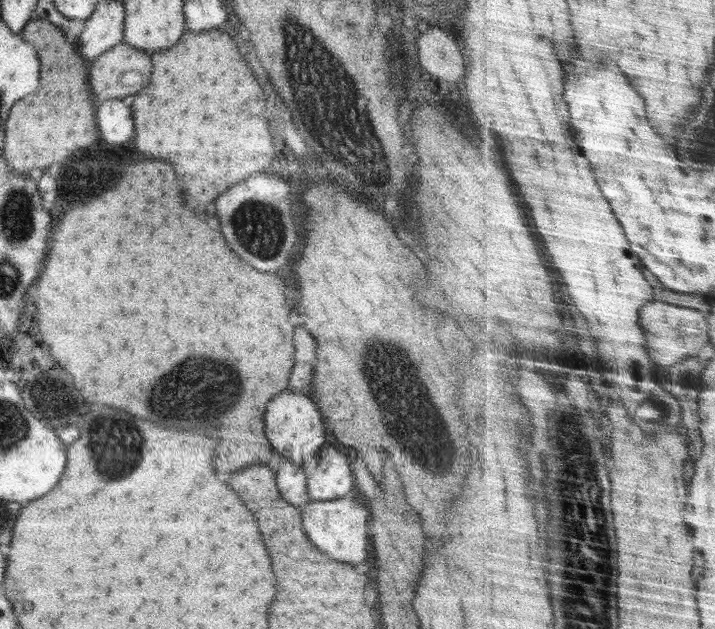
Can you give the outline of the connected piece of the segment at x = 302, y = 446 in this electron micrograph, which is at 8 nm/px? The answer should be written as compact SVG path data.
M290 387L269 400L265 410L264 424L265 435L272 443L275 453L291 458L292 463L297 466L302 467L302 463L308 456L314 456L326 445L324 429L327 424L322 418L316 401L309 394L296 393Z

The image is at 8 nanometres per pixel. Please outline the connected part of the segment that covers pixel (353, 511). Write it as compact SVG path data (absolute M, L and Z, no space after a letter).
M355 494L334 500L309 500L301 507L301 516L304 532L328 557L348 564L358 564L367 558L370 512L361 496Z

